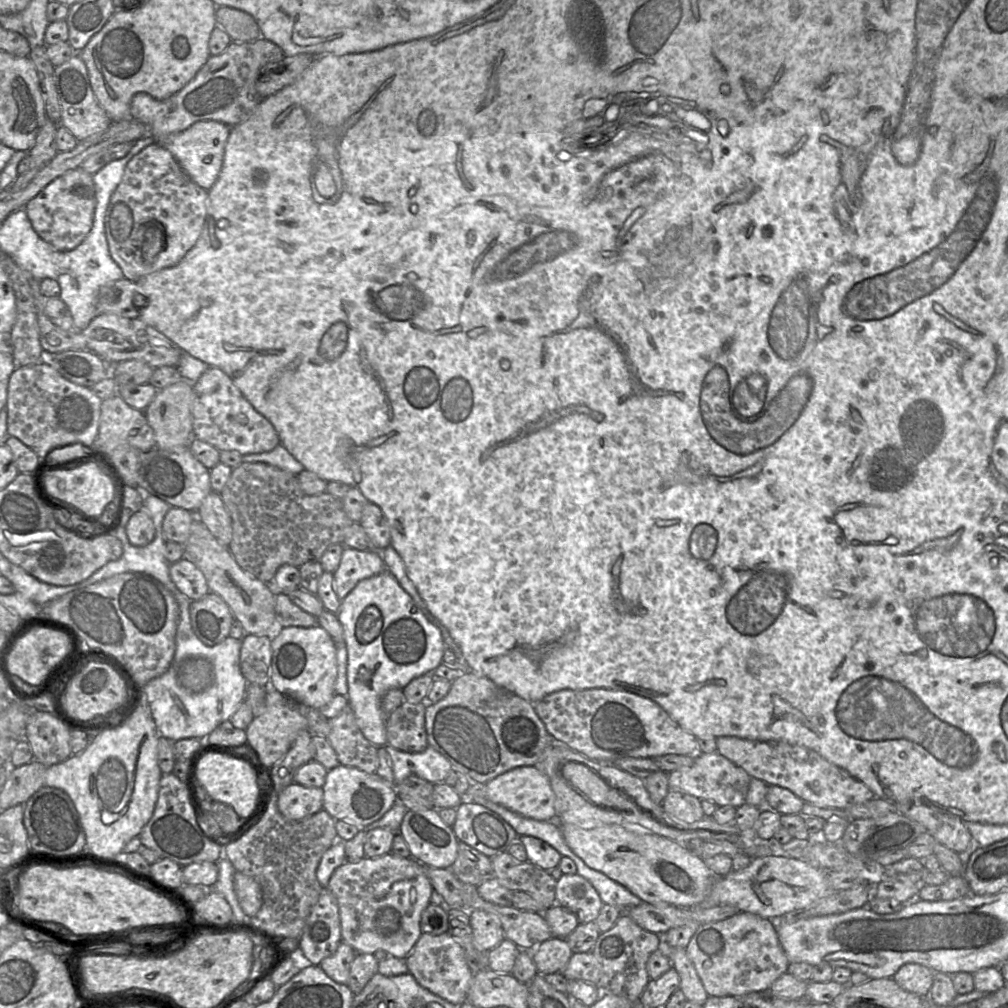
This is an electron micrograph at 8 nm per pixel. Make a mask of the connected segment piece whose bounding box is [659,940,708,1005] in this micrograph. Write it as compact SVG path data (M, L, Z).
M660 941L660 951L669 958L671 965L679 974L680 989L686 999L703 1005L708 994L695 970L695 967L687 956L685 948L670 946L665 941Z

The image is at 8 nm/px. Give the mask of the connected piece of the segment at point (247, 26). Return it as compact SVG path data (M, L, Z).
M217 6L215 18L217 25L226 31L232 41L248 42L261 36L255 19L244 11L227 6Z

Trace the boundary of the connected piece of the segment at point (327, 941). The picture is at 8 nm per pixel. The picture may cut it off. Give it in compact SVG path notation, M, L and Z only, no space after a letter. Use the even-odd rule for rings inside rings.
M322 887L319 899L307 917L302 935L299 938L298 953L309 960L313 965L319 965L324 958L327 958L336 952L342 942L341 935L341 923L337 899L327 887Z

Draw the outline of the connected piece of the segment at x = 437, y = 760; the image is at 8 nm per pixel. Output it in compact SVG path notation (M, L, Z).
M432 746L418 753L406 753L393 748L385 747L390 758L394 775L394 787L410 775L416 775L432 784L444 782L452 765L442 754Z

